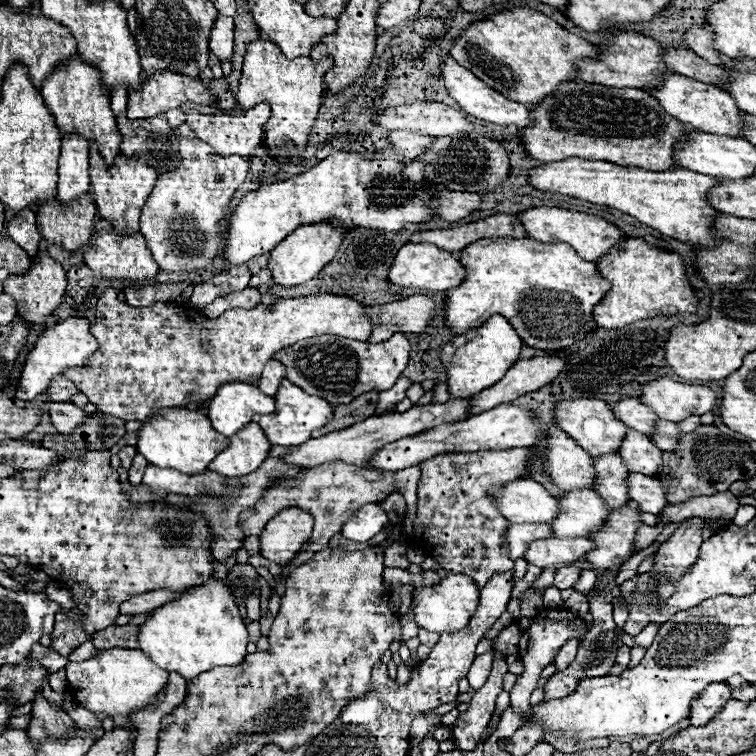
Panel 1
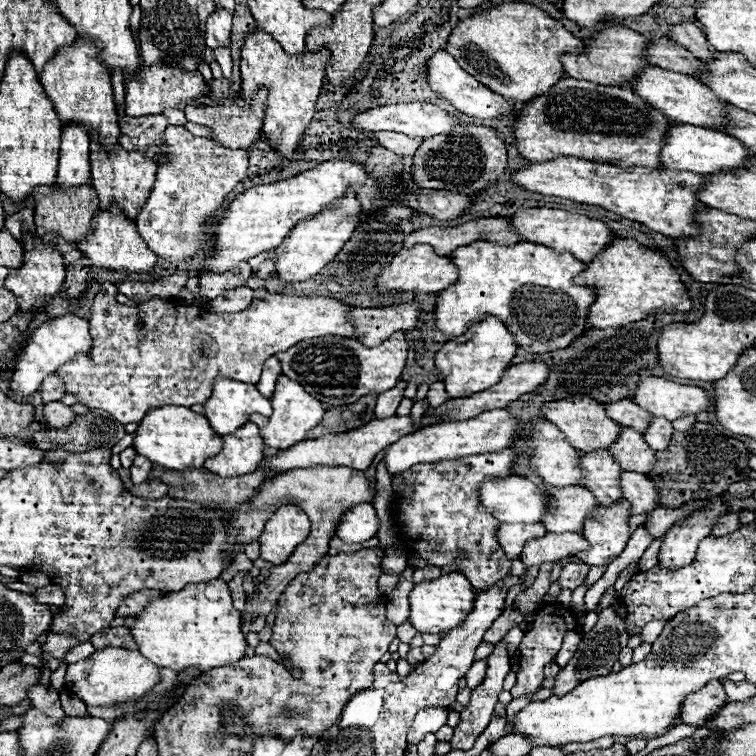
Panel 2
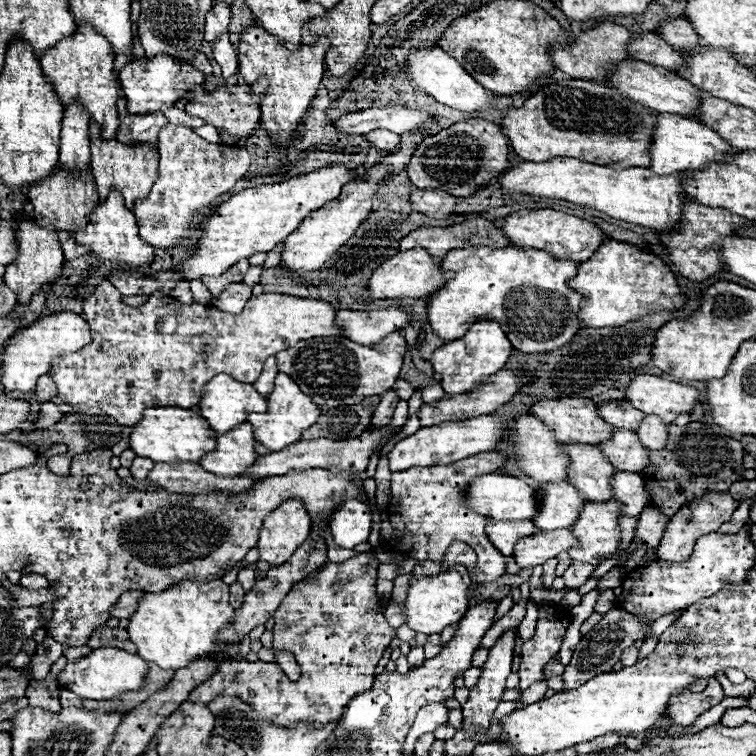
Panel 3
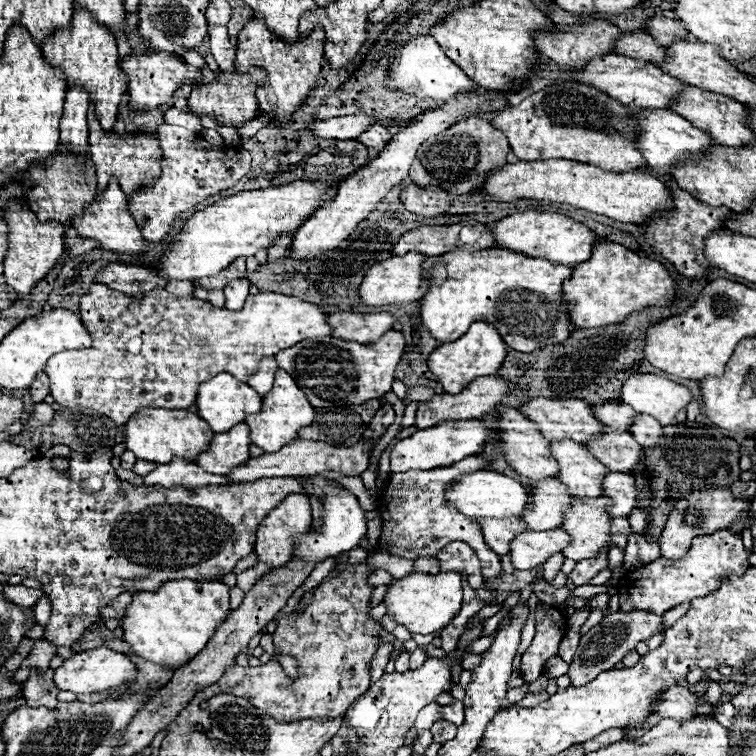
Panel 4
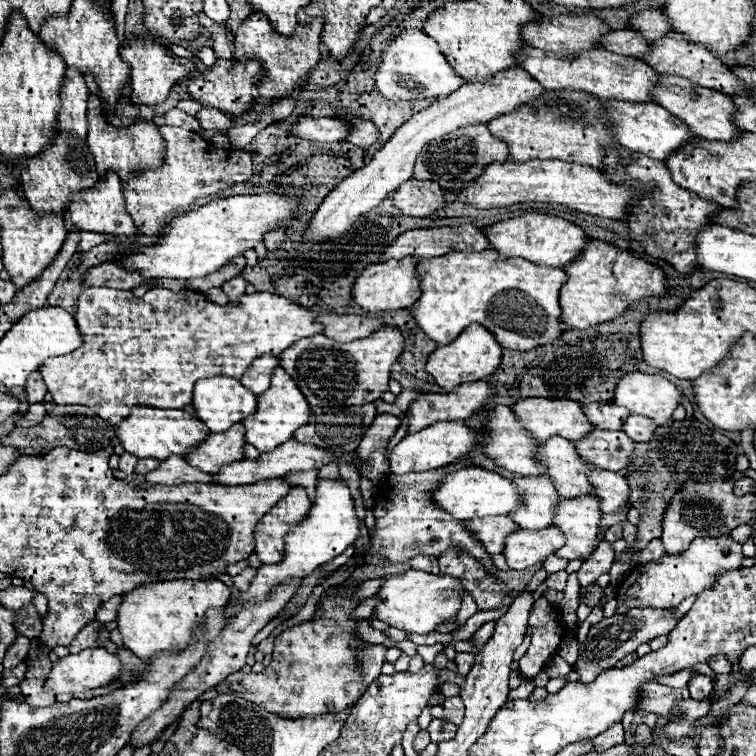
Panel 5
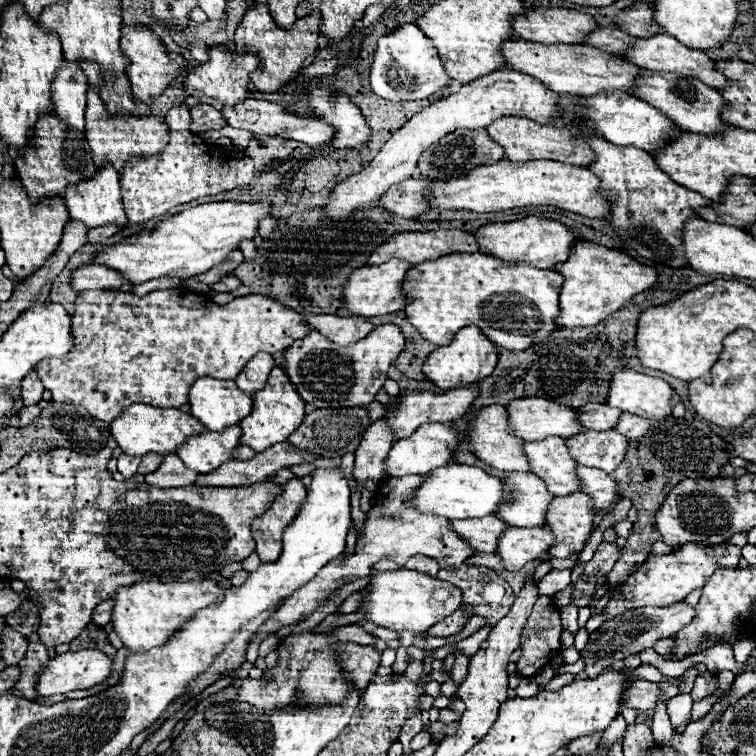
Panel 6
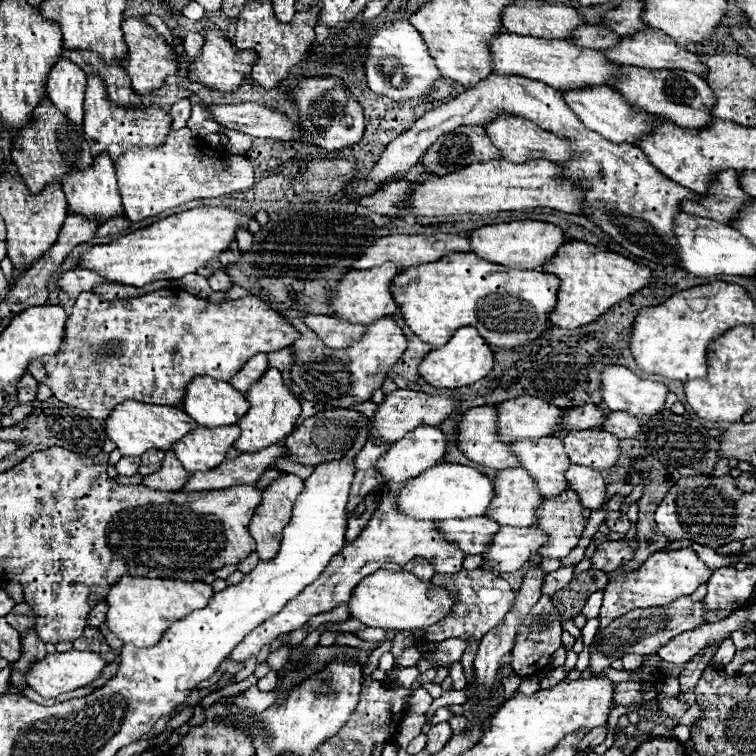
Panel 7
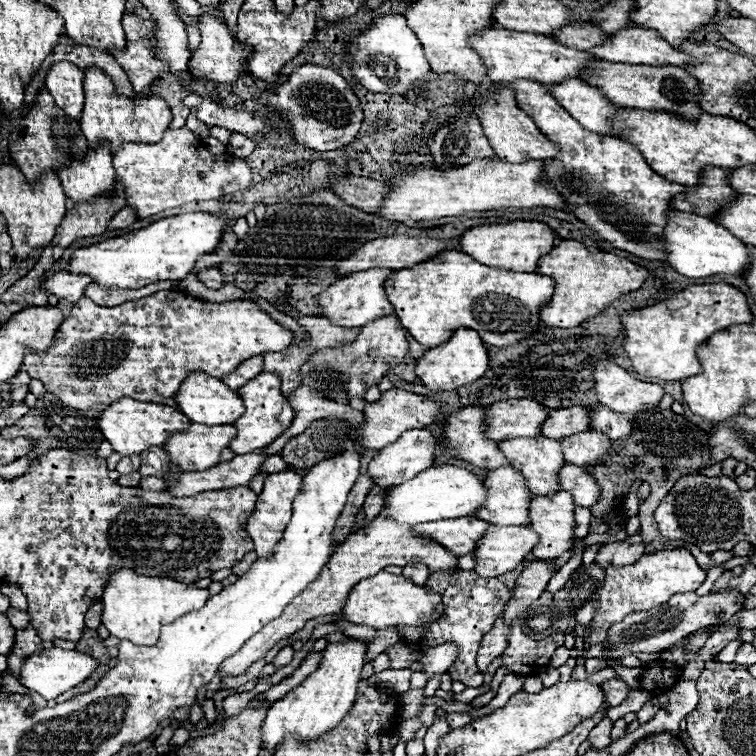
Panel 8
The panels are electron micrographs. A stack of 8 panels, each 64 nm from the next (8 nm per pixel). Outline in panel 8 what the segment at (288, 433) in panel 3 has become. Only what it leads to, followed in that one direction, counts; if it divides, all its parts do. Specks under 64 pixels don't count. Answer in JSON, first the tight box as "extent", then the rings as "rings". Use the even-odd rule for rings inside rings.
{"extent":[228,372,296,454],"rings":[[[262,372],[260,376],[256,376],[256,380],[252,380],[252,384],[246,384],[238,392],[238,396],[242,396],[246,412],[244,412],[244,416],[240,416],[240,420],[236,420],[234,426],[238,428],[238,436],[228,446],[236,454],[250,454],[260,448],[266,448],[280,434],[284,434],[288,430],[288,426],[292,424],[292,420],[296,416],[296,410],[290,406],[288,396],[284,396],[280,390],[280,376],[274,372]]]}

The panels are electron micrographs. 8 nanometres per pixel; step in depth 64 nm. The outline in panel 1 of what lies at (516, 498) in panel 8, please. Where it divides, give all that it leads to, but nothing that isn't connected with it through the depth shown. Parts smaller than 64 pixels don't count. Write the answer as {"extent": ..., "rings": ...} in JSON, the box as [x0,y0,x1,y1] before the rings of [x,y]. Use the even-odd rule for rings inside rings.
{"extent":[552,490,612,538],"rings":[[[594,490],[566,492],[560,496],[560,516],[552,522],[554,536],[588,538],[604,526],[610,512],[612,508],[608,508]]]}

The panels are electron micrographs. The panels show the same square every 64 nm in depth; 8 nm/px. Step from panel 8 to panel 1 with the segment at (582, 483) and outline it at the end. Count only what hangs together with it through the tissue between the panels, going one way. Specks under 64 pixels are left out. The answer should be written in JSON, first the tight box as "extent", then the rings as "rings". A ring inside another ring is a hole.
{"extent":[628,472,668,514],"rings":[[[632,472],[628,488],[630,488],[630,498],[640,504],[642,512],[660,514],[668,506],[668,500],[666,500],[668,492],[658,478]]]}

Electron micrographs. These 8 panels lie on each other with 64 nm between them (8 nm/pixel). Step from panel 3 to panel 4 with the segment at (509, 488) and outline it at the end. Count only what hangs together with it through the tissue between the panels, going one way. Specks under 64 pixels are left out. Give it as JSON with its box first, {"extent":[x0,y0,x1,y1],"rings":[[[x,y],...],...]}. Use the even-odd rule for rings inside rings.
{"extent":[446,472,528,518],"rings":[[[472,472],[468,478],[462,478],[456,482],[448,492],[446,498],[452,506],[456,506],[464,516],[476,516],[476,518],[510,518],[510,516],[522,516],[528,506],[528,490],[522,482],[498,474],[498,472]]]}

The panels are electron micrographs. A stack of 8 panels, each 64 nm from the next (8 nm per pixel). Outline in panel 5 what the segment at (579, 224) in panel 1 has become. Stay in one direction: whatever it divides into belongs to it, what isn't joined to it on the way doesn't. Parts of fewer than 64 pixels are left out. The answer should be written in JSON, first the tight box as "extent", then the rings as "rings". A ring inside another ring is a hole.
{"extent":[484,212,588,266],"rings":[[[528,212],[518,218],[508,218],[484,228],[484,234],[490,242],[492,250],[498,250],[504,256],[520,256],[532,260],[534,264],[548,264],[548,266],[564,266],[572,260],[578,260],[588,244],[588,236],[580,226],[572,222],[550,216],[550,214],[536,214]]]}

